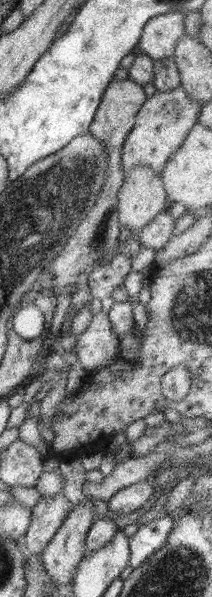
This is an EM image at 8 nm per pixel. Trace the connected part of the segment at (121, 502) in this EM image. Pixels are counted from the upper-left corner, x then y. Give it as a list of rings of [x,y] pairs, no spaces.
[[[151,479],[119,489],[108,499],[108,507],[115,514],[135,512],[140,509],[153,494],[155,487]]]

